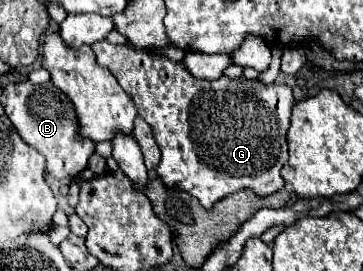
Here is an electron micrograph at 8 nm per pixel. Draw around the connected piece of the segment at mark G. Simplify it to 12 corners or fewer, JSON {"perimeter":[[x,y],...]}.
{"perimeter":[[93,52],[205,208],[285,186],[287,84]]}

